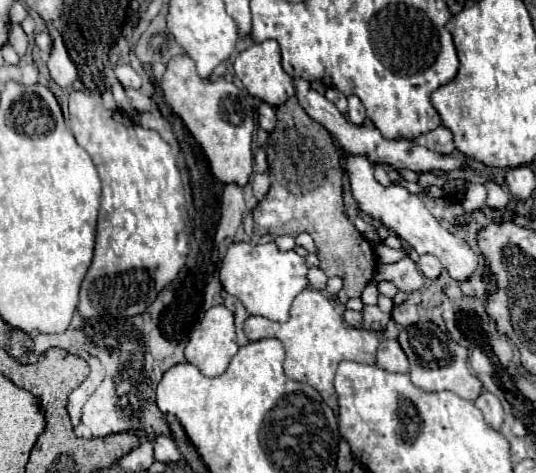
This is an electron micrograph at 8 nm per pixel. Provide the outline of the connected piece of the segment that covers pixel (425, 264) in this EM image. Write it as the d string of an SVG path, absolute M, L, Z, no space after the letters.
M421 255L419 261L417 261L417 265L419 265L419 269L423 271L423 275L427 279L437 279L439 277L439 273L435 269L435 257L433 255Z

